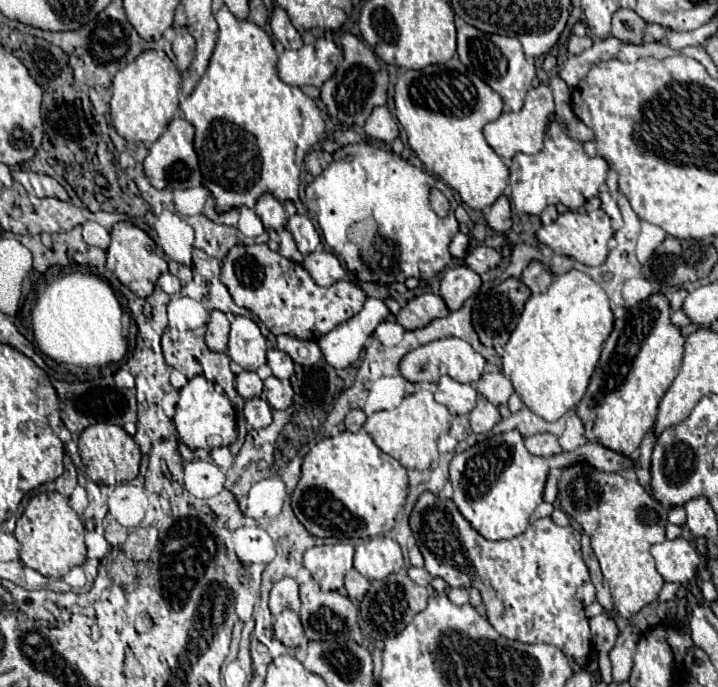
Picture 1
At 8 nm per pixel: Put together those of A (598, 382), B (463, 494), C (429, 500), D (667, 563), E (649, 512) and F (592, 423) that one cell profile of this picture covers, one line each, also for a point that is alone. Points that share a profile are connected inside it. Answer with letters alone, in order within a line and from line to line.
A F
B
C
D
E

